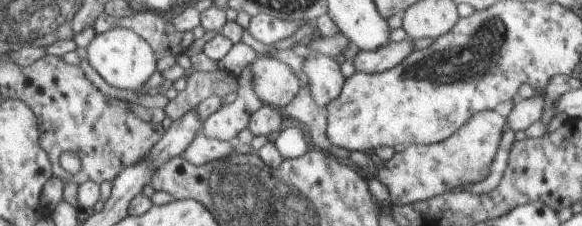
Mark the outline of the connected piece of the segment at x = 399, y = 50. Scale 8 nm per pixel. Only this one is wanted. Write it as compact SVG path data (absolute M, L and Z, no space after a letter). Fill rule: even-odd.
M407 37L376 50L359 52L354 58L354 65L357 72L379 73L399 65L413 50L414 41Z

